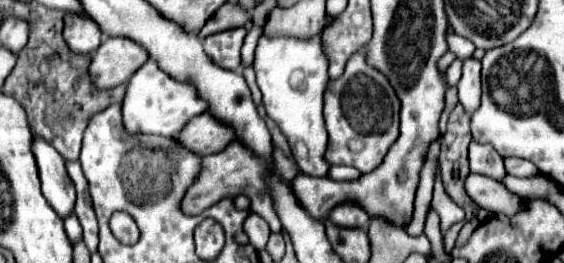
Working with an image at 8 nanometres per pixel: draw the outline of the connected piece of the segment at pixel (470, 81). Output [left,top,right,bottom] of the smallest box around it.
[458,58,480,114]

